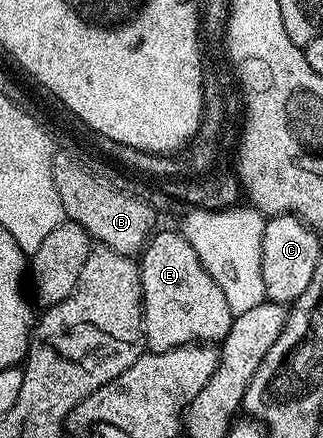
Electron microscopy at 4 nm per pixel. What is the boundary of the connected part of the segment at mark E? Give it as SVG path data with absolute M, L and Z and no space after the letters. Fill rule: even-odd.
M180 231L159 232L146 243L139 256L141 331L144 347L149 352L166 352L172 348L181 348L184 344L224 340L231 330L234 315L231 306L227 306L227 297L223 295L223 290L219 290L219 282L215 282L215 278L211 278L211 274L207 274L203 262L199 262L199 254L195 254L195 250L191 250L191 242L187 242Z

